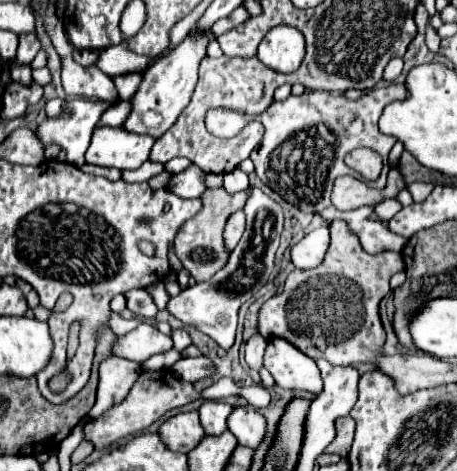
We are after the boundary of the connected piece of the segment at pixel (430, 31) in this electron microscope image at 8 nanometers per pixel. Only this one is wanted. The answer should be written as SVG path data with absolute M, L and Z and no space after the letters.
M430 18L428 19L428 23L426 24L426 37L425 42L427 47L432 52L437 52L440 48L441 38L437 34L437 32L430 25Z

